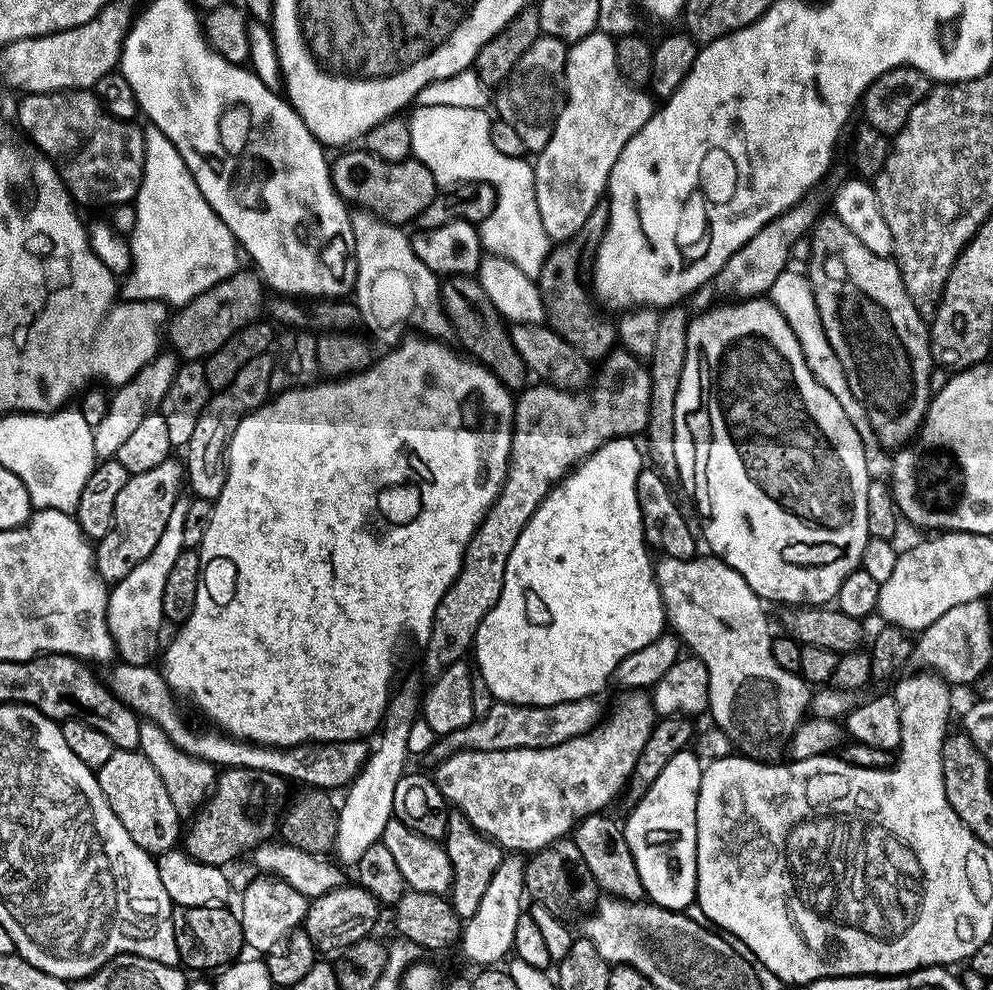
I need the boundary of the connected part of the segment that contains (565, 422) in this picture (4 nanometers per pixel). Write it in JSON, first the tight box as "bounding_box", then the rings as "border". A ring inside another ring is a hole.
{"bounding_box":[422,350,652,678],"border":[[[613,350],[604,357],[599,368],[600,373],[594,376],[596,389],[589,396],[556,388],[547,382],[536,382],[515,397],[512,445],[506,457],[508,470],[504,473],[504,484],[466,546],[458,578],[450,590],[442,594],[442,602],[438,602],[432,633],[422,648],[428,678],[440,676],[446,666],[464,660],[467,652],[469,655],[473,651],[482,618],[486,618],[502,594],[510,550],[514,550],[518,534],[522,534],[542,498],[608,440],[636,438],[647,429],[652,389],[649,365],[633,352]]]}

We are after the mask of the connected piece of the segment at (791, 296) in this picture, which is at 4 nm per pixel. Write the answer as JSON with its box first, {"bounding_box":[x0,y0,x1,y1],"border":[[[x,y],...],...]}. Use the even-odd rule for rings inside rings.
{"bounding_box":[770,270,890,477],"border":[[[786,270],[782,274],[778,274],[778,278],[773,282],[770,293],[772,304],[780,311],[782,318],[786,318],[790,330],[794,330],[804,355],[804,361],[807,362],[814,378],[822,386],[826,386],[826,390],[830,390],[830,394],[834,394],[834,398],[838,398],[842,410],[846,410],[846,418],[850,418],[850,422],[854,422],[854,430],[858,430],[858,438],[862,438],[869,477],[887,477],[890,472],[889,453],[880,447],[878,438],[874,434],[874,426],[870,426],[870,418],[866,414],[862,402],[858,402],[858,398],[854,398],[854,390],[850,390],[850,382],[846,382],[842,362],[838,362],[838,354],[834,354],[830,342],[826,338],[826,330],[822,330],[822,318],[818,318],[818,306],[814,302],[812,287],[808,285],[808,277],[803,271],[792,271]]]}

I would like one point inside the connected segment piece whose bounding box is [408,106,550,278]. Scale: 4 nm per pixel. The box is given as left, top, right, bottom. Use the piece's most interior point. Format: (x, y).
(454, 143)

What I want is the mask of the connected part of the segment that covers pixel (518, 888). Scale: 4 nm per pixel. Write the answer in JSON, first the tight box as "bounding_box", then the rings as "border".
{"bounding_box":[462,858,524,966],"border":[[[512,858],[501,859],[494,878],[490,878],[490,886],[486,886],[486,894],[478,910],[462,928],[464,956],[480,964],[476,966],[499,965],[513,951],[516,943],[516,920],[522,914],[520,899],[524,896],[524,876],[520,873],[519,866],[508,859]]]}

